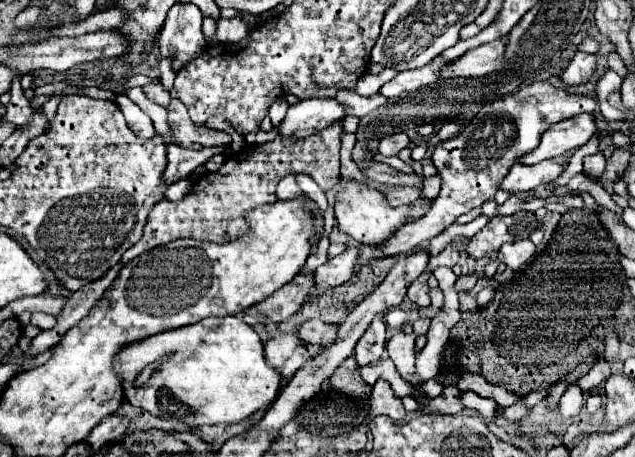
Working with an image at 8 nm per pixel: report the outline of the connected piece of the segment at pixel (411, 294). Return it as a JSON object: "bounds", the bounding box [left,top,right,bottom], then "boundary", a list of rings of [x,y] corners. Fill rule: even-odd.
{"bounds":[407,272,431,306],"boundary":[[[423,272],[411,286],[409,286],[409,292],[407,292],[407,298],[417,304],[417,306],[429,306],[431,304],[431,298],[429,298],[429,286],[427,286],[427,278],[429,274]]]}

